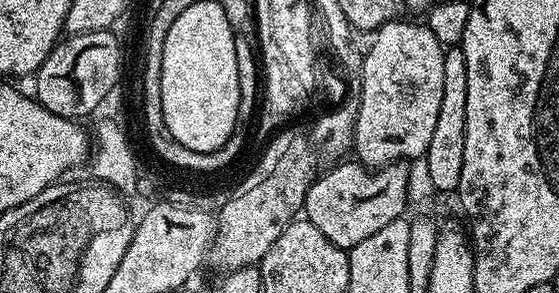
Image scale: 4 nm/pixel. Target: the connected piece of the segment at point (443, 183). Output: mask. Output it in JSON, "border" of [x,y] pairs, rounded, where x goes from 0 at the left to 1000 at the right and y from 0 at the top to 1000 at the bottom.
{"border":[[[809,157],[794,181],[791,212],[791,362],[784,362],[784,416],[769,498],[758,515],[757,546],[769,580],[782,659],[814,659],[826,608],[826,522],[834,512],[834,184],[821,157]]]}

